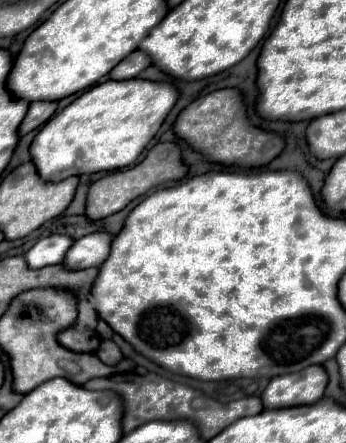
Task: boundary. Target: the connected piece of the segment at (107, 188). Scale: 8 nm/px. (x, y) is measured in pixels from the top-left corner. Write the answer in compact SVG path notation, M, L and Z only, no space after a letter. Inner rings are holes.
M158 143L156 147L150 149L150 153L146 155L146 159L130 169L124 171L116 171L110 173L106 177L102 177L100 181L92 183L90 191L88 191L88 205L86 205L86 215L90 219L104 219L116 211L122 211L130 201L134 201L136 197L148 193L152 187L166 183L166 181L180 181L184 179L188 173L188 167L182 161L182 151L176 143Z

